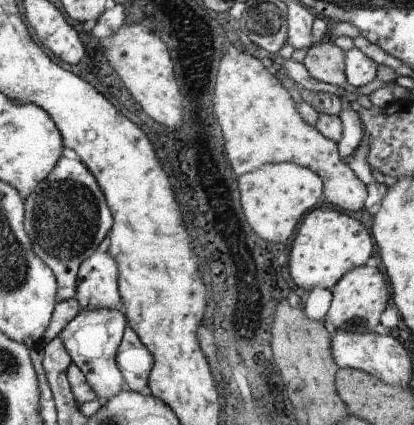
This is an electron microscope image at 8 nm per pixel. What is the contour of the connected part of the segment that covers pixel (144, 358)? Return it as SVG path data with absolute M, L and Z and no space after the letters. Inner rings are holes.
M129 326L125 329L116 359L125 379L125 389L140 394L149 383L154 358L136 331Z

